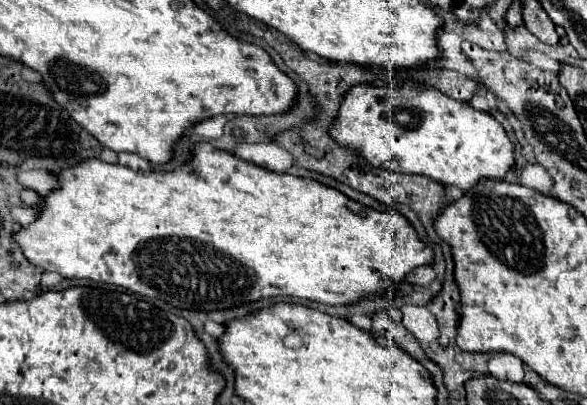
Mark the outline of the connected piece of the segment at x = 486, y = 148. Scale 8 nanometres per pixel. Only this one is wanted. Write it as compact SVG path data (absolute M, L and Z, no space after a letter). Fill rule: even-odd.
M407 81L401 93L387 95L383 87L377 85L355 85L343 99L339 109L339 119L331 129L331 137L347 147L359 151L373 167L383 167L399 173L419 173L427 175L443 185L455 185L459 189L473 189L481 179L505 179L507 171L515 167L515 147L509 141L503 125L489 113L473 109L469 103L455 101L437 89Z

